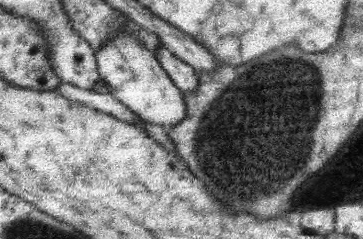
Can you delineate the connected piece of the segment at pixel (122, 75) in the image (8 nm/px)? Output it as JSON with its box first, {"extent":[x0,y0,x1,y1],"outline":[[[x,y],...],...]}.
{"extent":[95,32,185,128],"outline":[[[110,32],[108,43],[102,44],[95,52],[101,78],[106,82],[108,91],[140,119],[166,128],[185,119],[185,94],[174,85],[156,54],[143,46],[130,32]]]}

